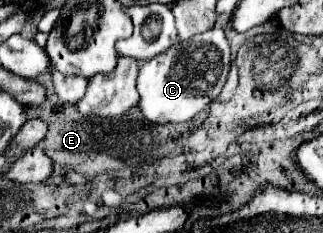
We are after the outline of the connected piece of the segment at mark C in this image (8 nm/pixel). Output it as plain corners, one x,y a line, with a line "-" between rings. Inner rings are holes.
220,23
204,33
180,41
140,65
138,109
152,123
184,123
204,111
222,91
230,69
230,47

